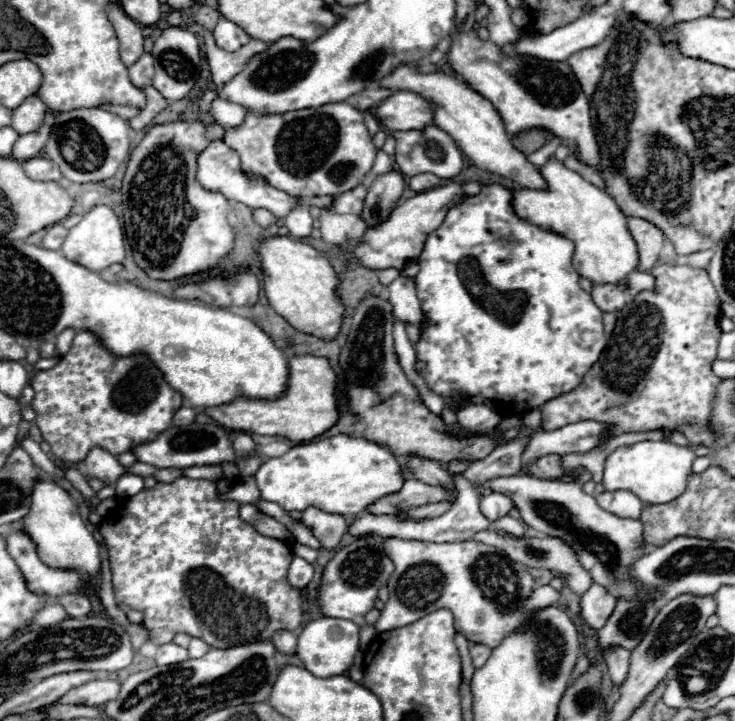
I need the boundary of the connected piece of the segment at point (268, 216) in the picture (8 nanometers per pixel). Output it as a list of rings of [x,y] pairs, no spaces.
[[[252,210],[252,218],[254,218],[254,222],[256,224],[260,224],[262,228],[270,228],[272,224],[276,224],[276,216],[272,214],[272,212],[268,212],[268,210]]]

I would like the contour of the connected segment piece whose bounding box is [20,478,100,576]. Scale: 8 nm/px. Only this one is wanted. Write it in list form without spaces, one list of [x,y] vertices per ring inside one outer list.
[[[38,478],[32,488],[32,504],[28,516],[24,516],[22,528],[32,536],[38,556],[52,568],[74,568],[84,576],[94,576],[100,570],[100,548],[88,530],[86,522],[80,518],[78,506],[72,496],[58,486],[54,480]]]

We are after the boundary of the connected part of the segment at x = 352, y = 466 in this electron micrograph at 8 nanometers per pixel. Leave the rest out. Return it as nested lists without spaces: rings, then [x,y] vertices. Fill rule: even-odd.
[[[332,436],[320,442],[306,442],[290,452],[264,460],[256,472],[256,484],[264,500],[280,504],[286,512],[310,506],[328,514],[358,516],[374,500],[398,492],[404,484],[396,456],[374,442],[350,436]]]

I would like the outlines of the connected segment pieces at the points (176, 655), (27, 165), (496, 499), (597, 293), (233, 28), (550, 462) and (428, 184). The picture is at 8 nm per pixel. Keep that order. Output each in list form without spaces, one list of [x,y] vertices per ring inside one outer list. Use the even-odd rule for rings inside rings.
[[[164,644],[158,648],[158,654],[156,654],[156,664],[158,666],[168,666],[168,664],[178,664],[178,662],[184,662],[188,658],[188,652],[186,648],[182,646],[176,646],[176,644]]]
[[[30,158],[22,162],[22,166],[24,166],[24,172],[34,180],[60,180],[62,178],[60,168],[56,168],[56,164],[52,164],[52,160],[48,158]]]
[[[492,492],[492,494],[482,494],[480,496],[480,512],[488,518],[488,520],[496,520],[500,516],[506,516],[512,510],[512,500],[508,500],[508,496]]]
[[[592,284],[592,300],[602,312],[618,312],[626,306],[626,292],[616,284]]]
[[[220,18],[216,28],[214,28],[214,40],[218,44],[218,48],[226,50],[226,52],[236,52],[240,50],[244,44],[248,44],[250,36],[234,22],[226,20],[226,18]]]
[[[556,454],[538,458],[538,460],[532,464],[530,472],[532,472],[532,476],[536,476],[536,478],[546,478],[546,480],[554,480],[554,478],[558,478],[558,476],[564,474],[564,470],[562,470],[562,466],[560,466],[560,456],[556,456]]]
[[[418,174],[418,176],[412,176],[408,180],[408,186],[414,192],[424,192],[424,190],[430,190],[430,188],[434,188],[438,184],[440,184],[440,178],[434,176],[434,174]]]

